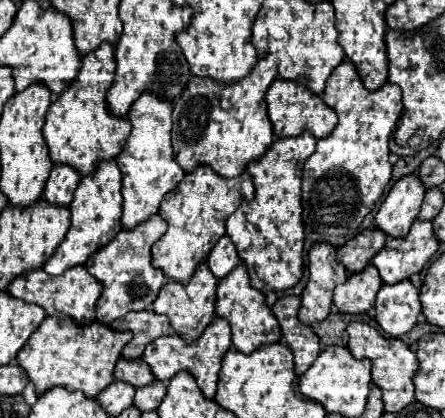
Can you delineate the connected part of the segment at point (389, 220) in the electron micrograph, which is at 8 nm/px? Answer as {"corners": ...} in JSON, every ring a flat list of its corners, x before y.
{"corners":[[415,174,399,178,381,202,375,216,375,226,383,228,383,232,389,236,405,236,419,214,423,196,425,188,423,184,419,184,419,178]]}

